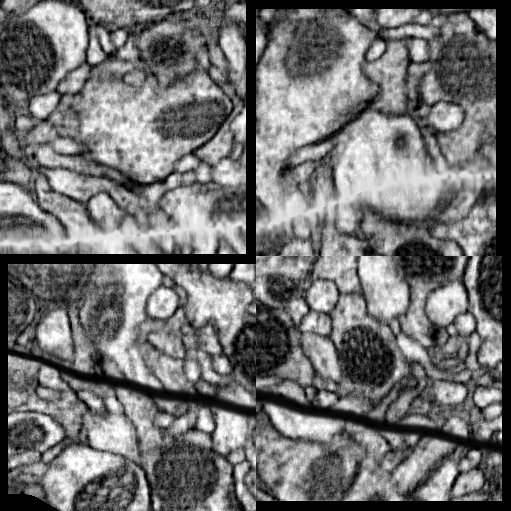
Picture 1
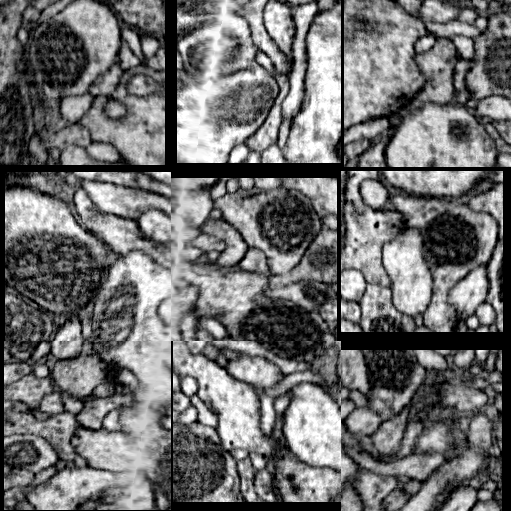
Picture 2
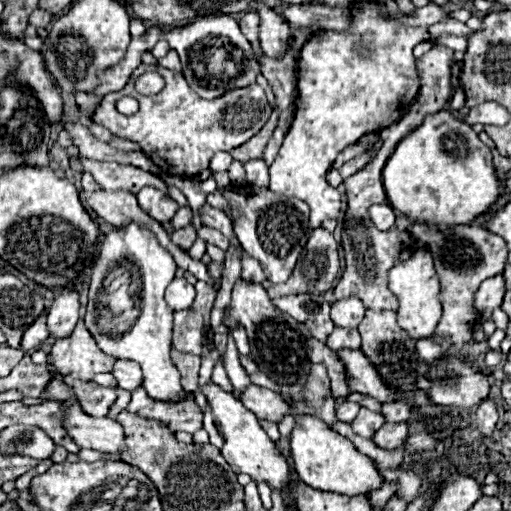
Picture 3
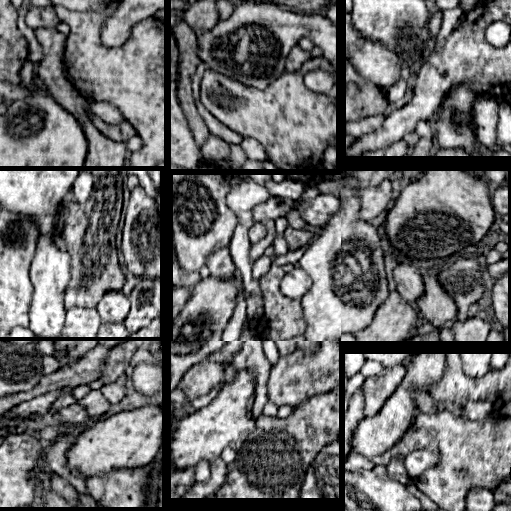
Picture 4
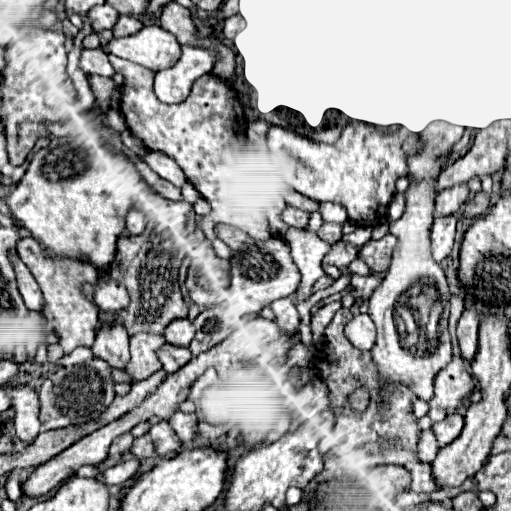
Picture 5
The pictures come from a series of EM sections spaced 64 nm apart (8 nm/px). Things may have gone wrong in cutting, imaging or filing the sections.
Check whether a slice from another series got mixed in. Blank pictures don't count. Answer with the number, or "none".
none

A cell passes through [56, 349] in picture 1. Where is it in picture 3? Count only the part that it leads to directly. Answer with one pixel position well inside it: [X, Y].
[63, 316]

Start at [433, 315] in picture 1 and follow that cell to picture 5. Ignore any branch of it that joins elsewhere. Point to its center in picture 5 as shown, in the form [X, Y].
[33, 298]

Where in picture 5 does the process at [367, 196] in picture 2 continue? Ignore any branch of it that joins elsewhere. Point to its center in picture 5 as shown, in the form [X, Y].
[135, 221]

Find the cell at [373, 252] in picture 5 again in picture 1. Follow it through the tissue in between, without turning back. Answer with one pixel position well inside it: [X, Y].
[102, 209]

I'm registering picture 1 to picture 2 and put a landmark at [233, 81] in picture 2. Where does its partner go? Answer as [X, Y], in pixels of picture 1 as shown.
[187, 95]

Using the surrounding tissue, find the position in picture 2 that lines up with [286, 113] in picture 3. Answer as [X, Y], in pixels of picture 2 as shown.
[293, 93]

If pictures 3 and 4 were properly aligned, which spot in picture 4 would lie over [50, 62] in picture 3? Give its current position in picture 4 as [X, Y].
[429, 42]

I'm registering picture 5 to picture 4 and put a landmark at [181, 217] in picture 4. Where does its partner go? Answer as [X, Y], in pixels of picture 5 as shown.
[241, 268]

